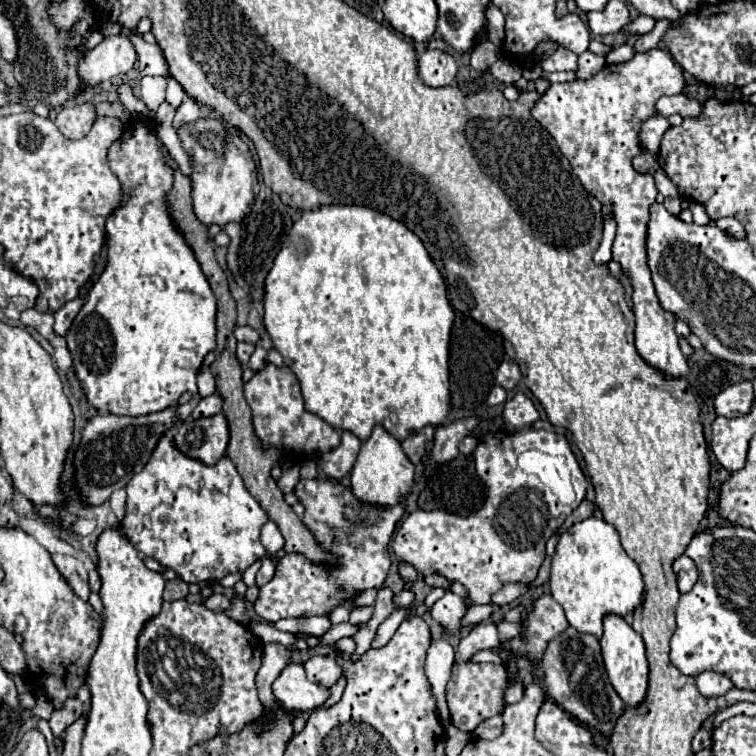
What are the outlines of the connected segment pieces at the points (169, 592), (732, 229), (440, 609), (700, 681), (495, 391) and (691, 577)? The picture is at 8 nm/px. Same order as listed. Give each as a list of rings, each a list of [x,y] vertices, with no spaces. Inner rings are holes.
[[[180,578],[176,580],[168,580],[166,588],[164,588],[164,600],[172,602],[172,600],[184,600],[188,596],[188,584]]]
[[[718,218],[718,220],[716,220],[716,226],[718,226],[720,230],[724,230],[730,238],[736,238],[736,240],[746,238],[744,226],[742,226],[736,218]]]
[[[446,592],[432,608],[430,608],[432,618],[444,626],[448,632],[458,632],[458,622],[466,614],[464,600],[456,596],[454,592]]]
[[[702,672],[700,676],[696,676],[696,684],[698,684],[698,690],[708,698],[710,696],[722,696],[724,692],[734,688],[732,680],[720,672]]]
[[[492,386],[488,394],[488,406],[498,406],[502,402],[506,402],[506,390],[502,386]]]
[[[682,554],[676,562],[674,562],[674,574],[678,578],[678,588],[680,592],[690,592],[692,586],[698,582],[698,576],[700,576],[700,570],[698,566],[694,564],[692,558],[688,558],[686,554]]]

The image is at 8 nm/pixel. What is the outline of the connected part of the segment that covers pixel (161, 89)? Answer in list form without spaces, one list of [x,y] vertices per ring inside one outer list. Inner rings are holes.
[[[169,75],[161,76],[161,82],[154,82],[154,85],[141,85],[141,99],[150,110],[156,112],[160,104],[165,101],[169,77]]]

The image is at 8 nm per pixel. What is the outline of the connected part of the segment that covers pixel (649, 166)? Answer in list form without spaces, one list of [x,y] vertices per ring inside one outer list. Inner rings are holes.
[[[642,148],[644,152],[640,152],[638,156],[634,156],[632,158],[632,166],[634,166],[634,170],[636,172],[650,172],[650,174],[654,174],[660,166],[658,166],[658,160],[656,160],[656,154],[652,154],[650,150],[646,150],[646,148]]]

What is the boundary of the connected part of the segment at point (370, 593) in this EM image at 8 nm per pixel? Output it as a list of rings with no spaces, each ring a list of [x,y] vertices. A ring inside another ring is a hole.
[[[376,588],[364,590],[360,596],[356,596],[356,604],[352,604],[352,606],[374,606],[376,594],[378,594],[378,590],[376,590]]]

